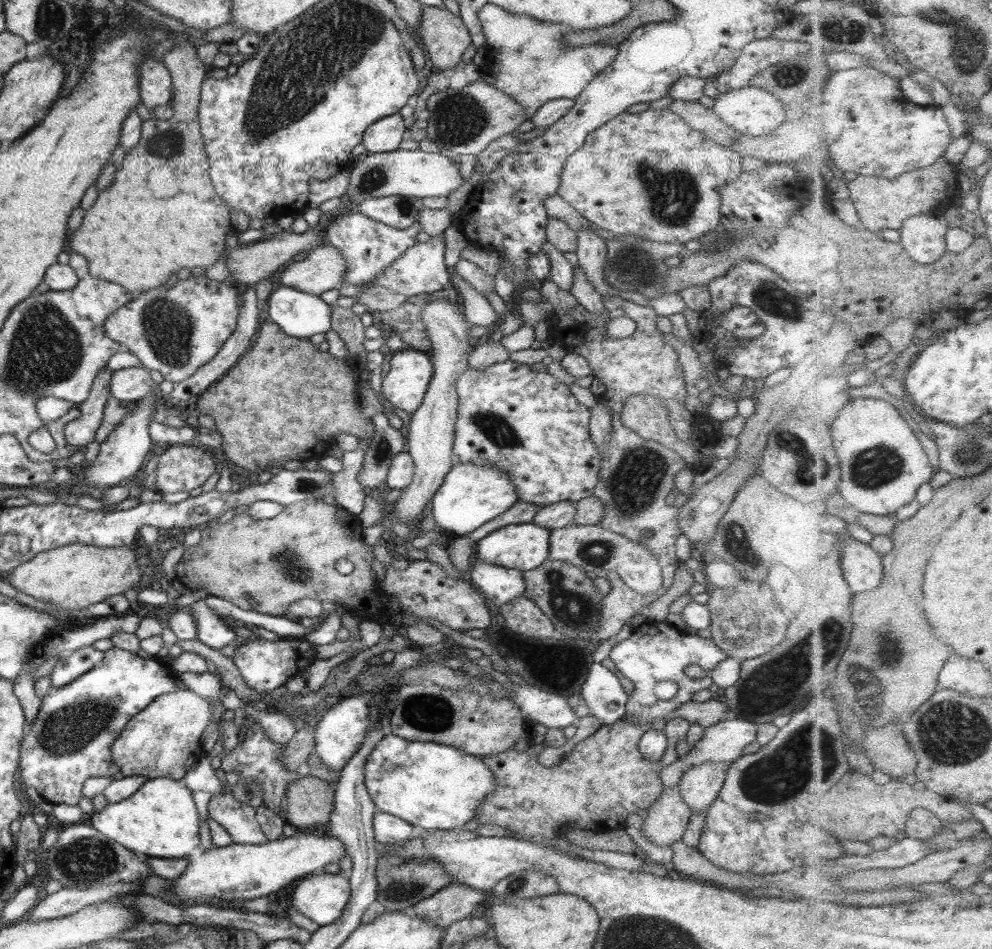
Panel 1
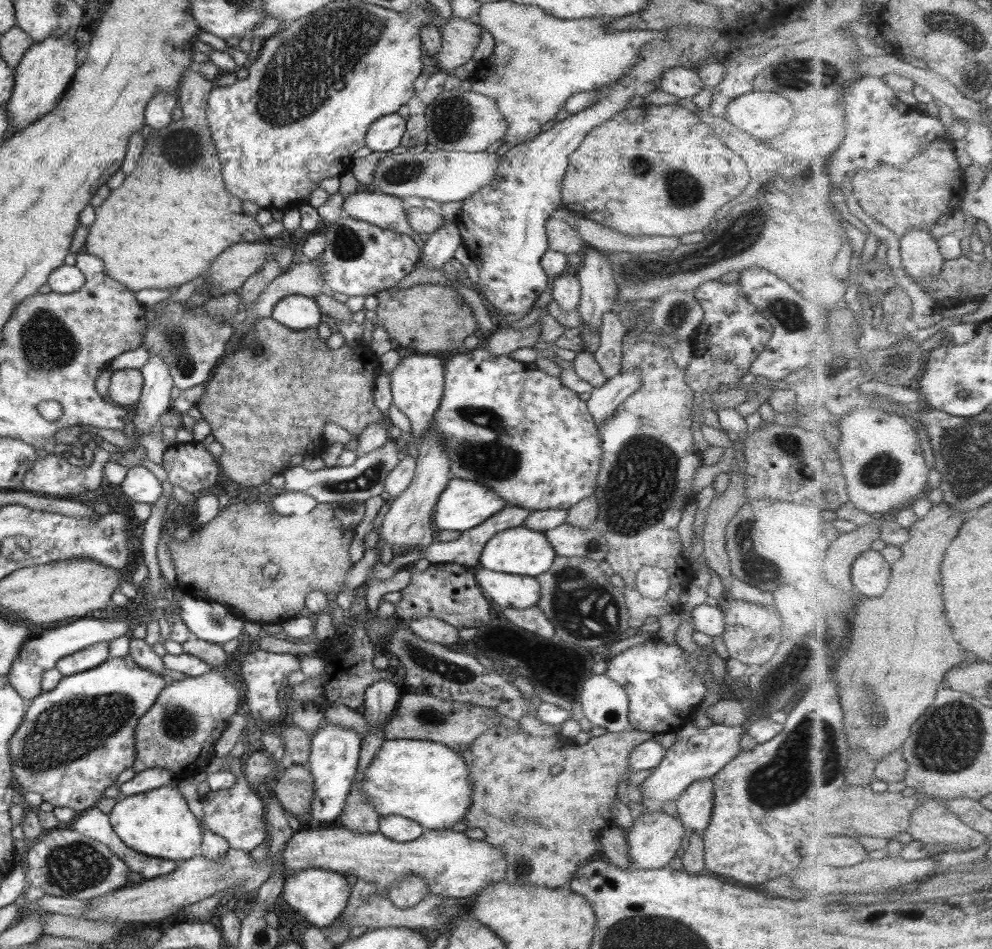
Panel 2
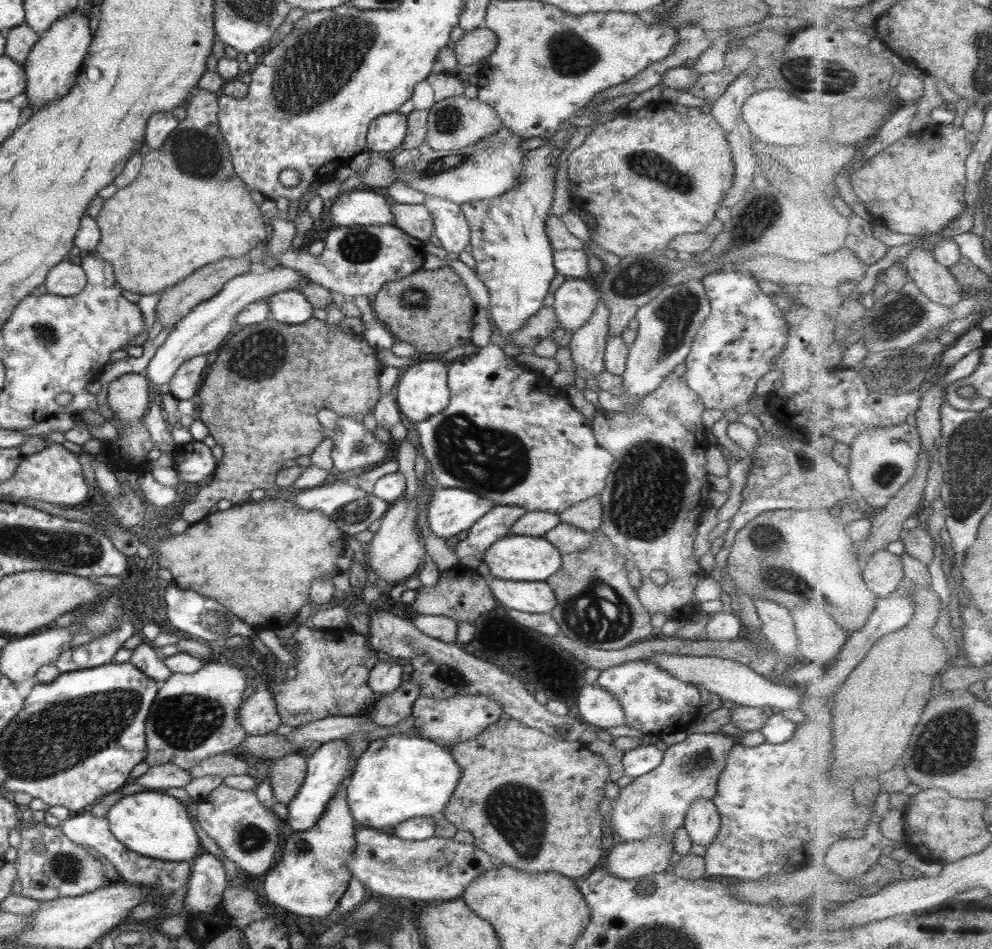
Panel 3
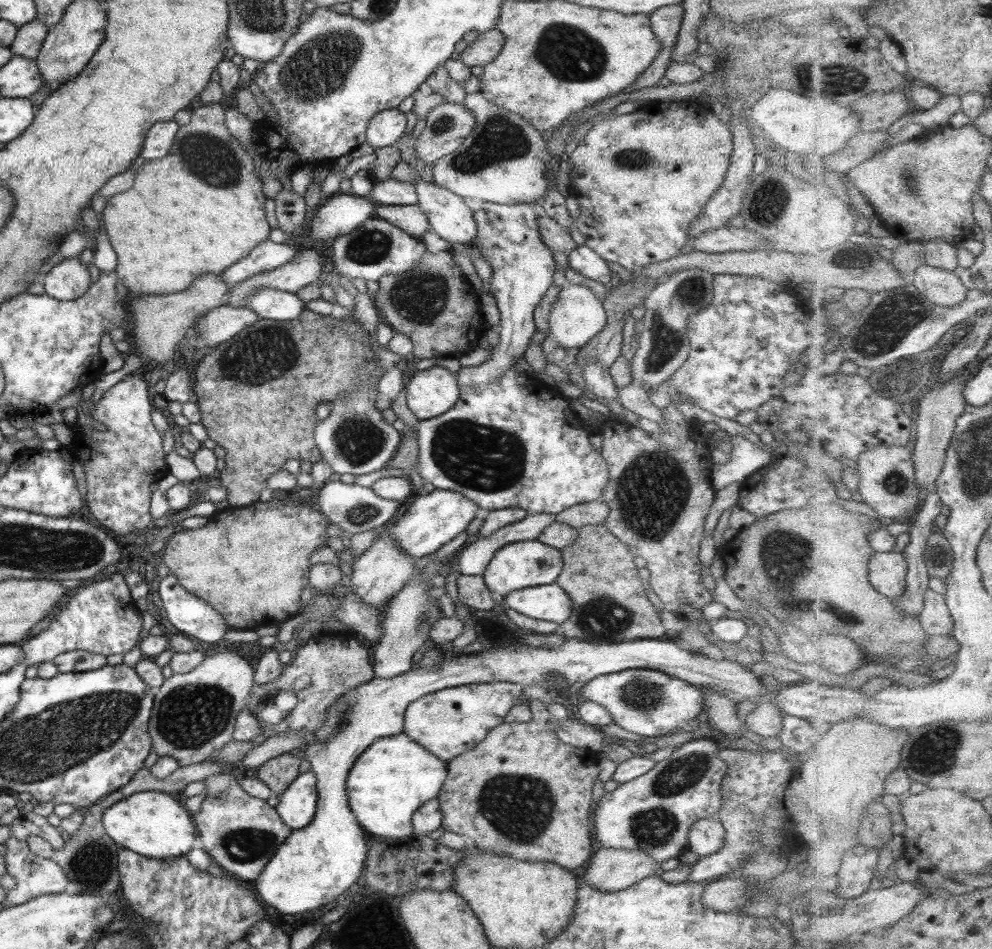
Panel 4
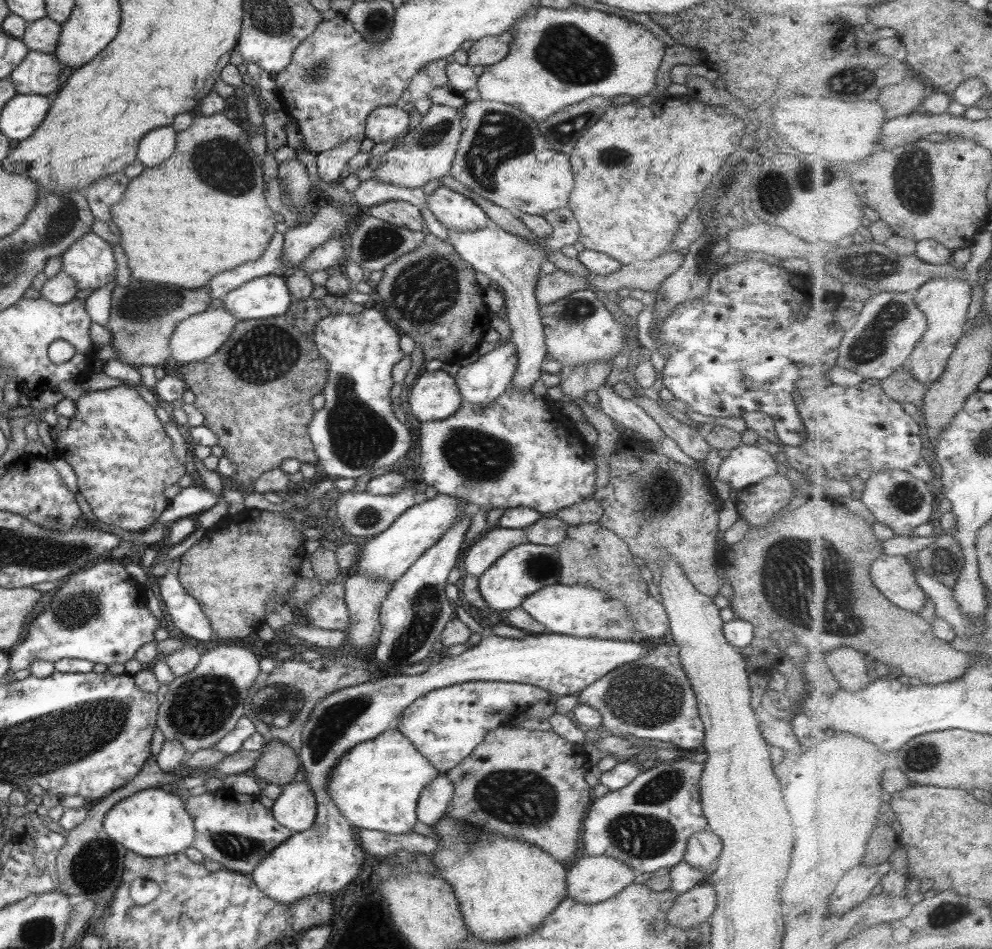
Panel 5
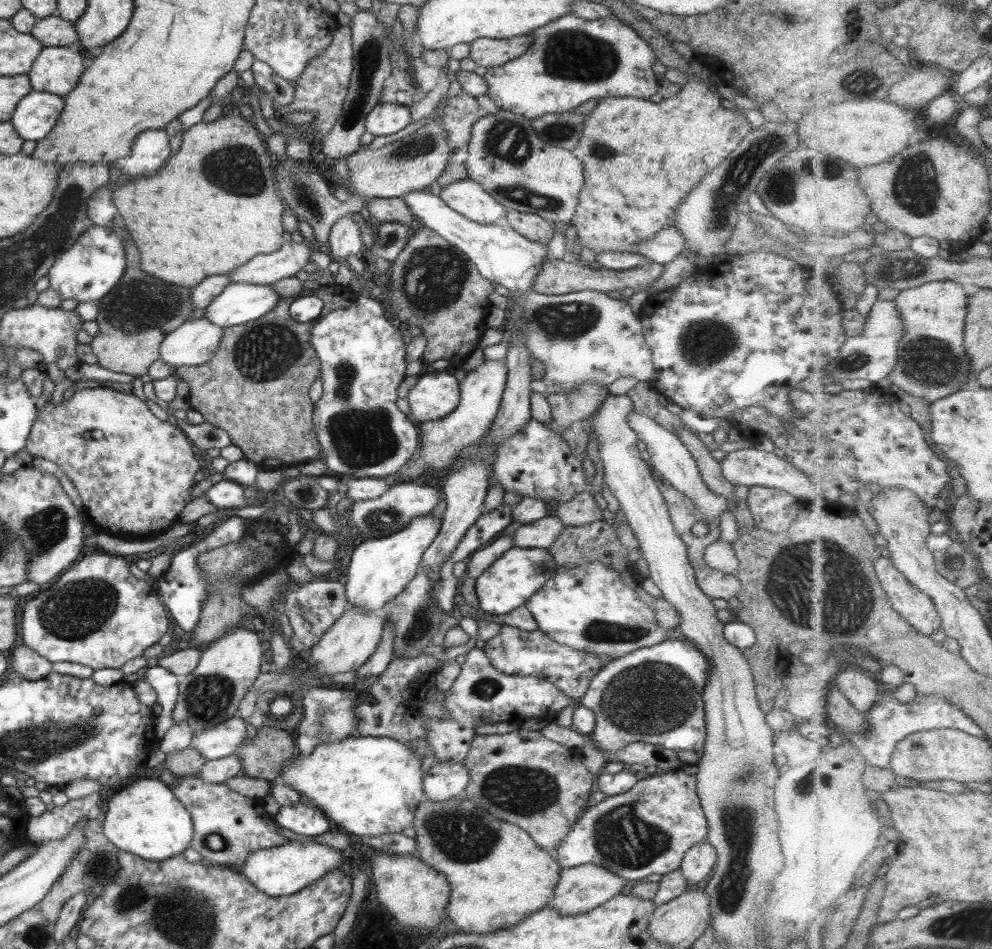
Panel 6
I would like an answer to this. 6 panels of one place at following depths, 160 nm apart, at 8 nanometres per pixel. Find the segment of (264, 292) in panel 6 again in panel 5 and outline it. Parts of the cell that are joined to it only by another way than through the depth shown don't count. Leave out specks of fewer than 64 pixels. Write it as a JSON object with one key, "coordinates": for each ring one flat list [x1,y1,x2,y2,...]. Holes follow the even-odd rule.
{"coordinates":[[276,273,247,281,245,284,239,286,239,288,230,290,222,298,222,301,222,307,235,316,235,318,238,318,239,321,242,321,282,315,284,312,287,312,288,306,293,300,285,284,284,275]]}

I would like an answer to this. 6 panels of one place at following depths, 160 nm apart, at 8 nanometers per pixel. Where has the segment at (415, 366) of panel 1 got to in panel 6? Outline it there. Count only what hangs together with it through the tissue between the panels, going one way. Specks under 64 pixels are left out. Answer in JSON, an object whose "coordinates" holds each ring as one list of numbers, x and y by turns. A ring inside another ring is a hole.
{"coordinates":[[448,370,422,374,406,399,410,413,418,424,439,420,457,407,458,380]]}

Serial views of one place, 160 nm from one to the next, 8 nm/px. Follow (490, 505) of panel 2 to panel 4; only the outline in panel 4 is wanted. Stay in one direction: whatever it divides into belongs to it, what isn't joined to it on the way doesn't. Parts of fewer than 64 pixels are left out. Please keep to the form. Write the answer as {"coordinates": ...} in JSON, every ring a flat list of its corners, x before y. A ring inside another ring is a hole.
{"coordinates":[[434,489,428,494,413,496,408,502,407,511,398,515,398,519,394,520,387,531,392,534,395,546,413,560,435,553,446,542,463,532,475,518,478,509,472,500,449,490]]}

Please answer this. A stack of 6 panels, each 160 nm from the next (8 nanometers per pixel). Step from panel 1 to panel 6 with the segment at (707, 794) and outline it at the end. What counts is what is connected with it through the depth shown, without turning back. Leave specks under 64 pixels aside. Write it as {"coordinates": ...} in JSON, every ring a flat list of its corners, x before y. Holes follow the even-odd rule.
{"coordinates":[[706,840,688,848,678,866,689,883,703,882,709,878,716,861,716,852]]}

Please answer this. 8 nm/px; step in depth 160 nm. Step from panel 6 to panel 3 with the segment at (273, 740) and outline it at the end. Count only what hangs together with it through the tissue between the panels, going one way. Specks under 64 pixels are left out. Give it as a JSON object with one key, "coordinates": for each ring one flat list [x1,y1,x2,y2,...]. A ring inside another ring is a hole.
{"coordinates":[[302,752,271,759,267,773,267,777,271,779,274,799,286,805,293,800,300,785,303,784,306,775,306,759]]}

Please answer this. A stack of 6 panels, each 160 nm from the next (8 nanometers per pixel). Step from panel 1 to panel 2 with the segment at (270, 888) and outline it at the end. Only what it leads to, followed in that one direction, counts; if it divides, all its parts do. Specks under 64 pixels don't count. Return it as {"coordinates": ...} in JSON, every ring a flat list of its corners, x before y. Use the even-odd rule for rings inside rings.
{"coordinates":[[312,826,308,830,296,830,286,840,284,847,280,850,280,862,282,862,282,876,285,878,293,876,304,868,322,868,325,871,339,873,341,875,352,874,356,878,365,882,375,881,382,891,391,888,393,883,398,883,407,875,419,875,427,885,427,892,431,896,441,896,441,898,465,898,472,894,479,894,483,889,489,887,494,882,504,880,507,872,507,861,504,854,493,845,480,840,470,840,461,831,451,829,429,830,423,832,415,839,407,842,395,842,389,840,381,833,377,832,352,832,345,828,319,828],[231,847,218,861,195,854,187,860,178,862,167,874,143,879,139,884,129,884,128,887,103,894,97,899,93,898,85,905,87,911,81,915,81,920,91,924,113,924,113,922,147,924,160,921,225,889,235,889,242,893,257,891,272,874,275,863,269,854,257,862,251,857,250,852]]}

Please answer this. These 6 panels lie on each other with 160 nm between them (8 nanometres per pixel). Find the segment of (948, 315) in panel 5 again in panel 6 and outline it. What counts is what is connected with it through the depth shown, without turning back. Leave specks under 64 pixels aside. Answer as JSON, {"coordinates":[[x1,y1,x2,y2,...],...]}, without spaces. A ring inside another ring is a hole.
{"coordinates":[[937,280,928,282,915,288,909,288,897,293,895,302,905,323,906,332,901,339,899,347,899,360,894,368,893,384,897,385,903,392,928,400,930,403,953,395,954,392,966,388,969,380,975,378,970,368,965,339,966,319,968,316,968,303,970,288,959,284,954,280]]}

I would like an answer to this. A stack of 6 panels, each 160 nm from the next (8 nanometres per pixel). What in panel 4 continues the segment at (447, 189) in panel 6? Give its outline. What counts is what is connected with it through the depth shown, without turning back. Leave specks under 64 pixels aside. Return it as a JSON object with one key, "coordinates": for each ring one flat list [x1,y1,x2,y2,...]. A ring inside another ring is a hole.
{"coordinates":[[417,173,413,186,417,197,416,206,423,212,431,231,448,244,465,245,472,242,476,233,473,212,460,196,421,179]]}

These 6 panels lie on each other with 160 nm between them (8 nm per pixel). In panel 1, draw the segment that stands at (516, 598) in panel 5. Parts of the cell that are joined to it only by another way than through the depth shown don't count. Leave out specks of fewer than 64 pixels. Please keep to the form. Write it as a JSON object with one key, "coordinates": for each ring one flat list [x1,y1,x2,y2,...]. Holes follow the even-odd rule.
{"coordinates":[[533,522,508,524,496,528,475,542,477,560,503,568,514,568,518,571,531,570,548,559,549,533,549,529,541,528]]}

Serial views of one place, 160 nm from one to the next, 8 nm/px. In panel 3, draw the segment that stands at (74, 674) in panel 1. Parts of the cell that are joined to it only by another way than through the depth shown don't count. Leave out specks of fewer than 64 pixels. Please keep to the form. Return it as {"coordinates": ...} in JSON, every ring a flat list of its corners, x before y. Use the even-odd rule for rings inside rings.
{"coordinates":[[123,622,111,634,107,633,85,644,61,651,53,664,60,673,64,673,111,663,113,654,132,634,133,626,129,622]]}

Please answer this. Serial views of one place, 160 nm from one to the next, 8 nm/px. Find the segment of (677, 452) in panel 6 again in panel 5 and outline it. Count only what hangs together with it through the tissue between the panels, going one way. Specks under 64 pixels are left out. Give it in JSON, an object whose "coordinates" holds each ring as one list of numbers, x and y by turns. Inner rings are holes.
{"coordinates":[[604,382,595,390,598,396,598,409,609,419,623,425,625,429,641,433,644,442,659,444,663,434,655,422,647,416,633,399,621,398]]}

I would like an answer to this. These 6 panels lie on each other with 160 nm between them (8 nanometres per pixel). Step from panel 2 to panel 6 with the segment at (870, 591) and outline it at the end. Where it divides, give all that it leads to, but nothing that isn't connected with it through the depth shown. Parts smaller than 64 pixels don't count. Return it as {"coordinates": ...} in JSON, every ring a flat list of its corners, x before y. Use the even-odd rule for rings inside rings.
{"coordinates":[[891,556,879,558,874,568,894,609,921,634,933,636,942,627,934,600,895,567]]}

